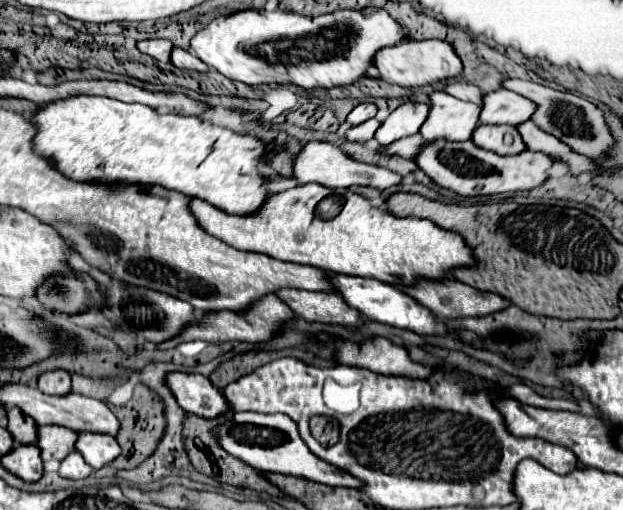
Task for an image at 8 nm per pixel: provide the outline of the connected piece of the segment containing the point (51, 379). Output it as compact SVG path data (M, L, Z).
M54 370L54 372L46 372L40 376L38 380L38 388L40 392L46 392L46 394L66 394L66 392L72 392L72 386L70 386L70 374L64 372L64 370Z

